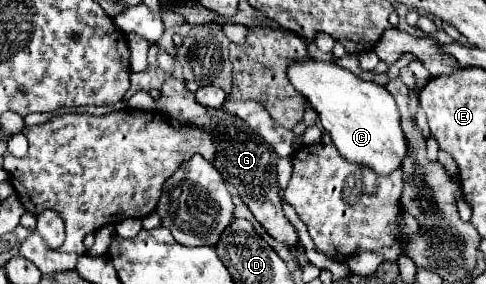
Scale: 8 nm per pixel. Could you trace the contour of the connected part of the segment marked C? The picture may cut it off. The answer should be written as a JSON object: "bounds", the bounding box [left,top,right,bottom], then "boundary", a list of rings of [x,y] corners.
{"bounds":[288,58,406,176],"boundary":[[[312,58],[290,62],[288,80],[316,110],[324,130],[332,136],[334,146],[344,158],[370,166],[380,176],[386,176],[402,166],[406,138],[400,126],[396,102],[384,86],[362,80],[336,62],[322,62]]]}

